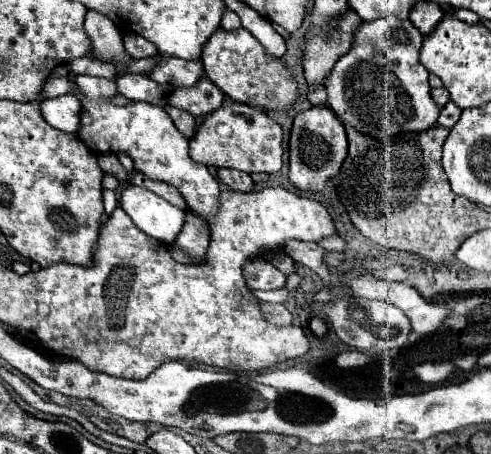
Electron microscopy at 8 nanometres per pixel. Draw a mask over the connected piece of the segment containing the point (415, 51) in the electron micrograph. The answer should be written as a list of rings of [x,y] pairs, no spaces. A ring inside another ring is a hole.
[[[388,16],[362,22],[350,52],[336,62],[326,82],[330,108],[342,122],[350,122],[368,136],[418,132],[434,126],[440,108],[430,98],[428,70],[418,60],[420,48],[422,34],[410,20]]]

